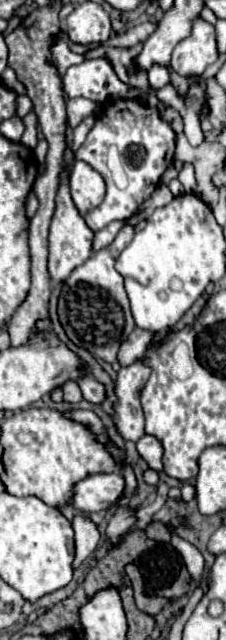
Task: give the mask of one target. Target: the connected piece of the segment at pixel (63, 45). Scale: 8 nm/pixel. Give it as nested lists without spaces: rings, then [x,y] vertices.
[[[62,32],[62,36],[58,36],[58,40],[54,40],[54,48],[50,48],[50,52],[52,52],[52,60],[54,60],[54,66],[58,68],[60,76],[64,76],[66,68],[70,68],[72,64],[84,62],[84,56],[70,52],[66,32]]]

